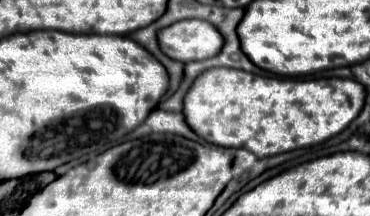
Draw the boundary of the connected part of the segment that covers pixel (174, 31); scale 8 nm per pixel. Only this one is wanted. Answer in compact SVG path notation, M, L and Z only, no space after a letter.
M184 19L158 33L160 49L182 63L210 59L224 45L222 33L204 19Z

